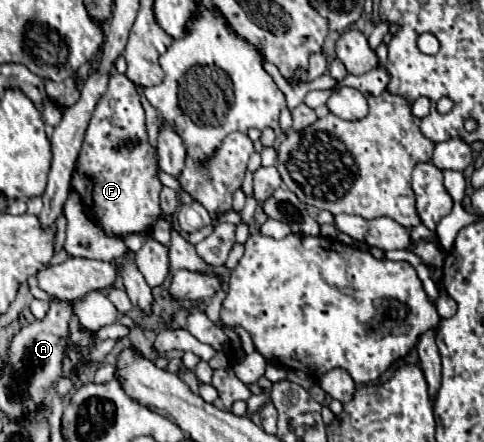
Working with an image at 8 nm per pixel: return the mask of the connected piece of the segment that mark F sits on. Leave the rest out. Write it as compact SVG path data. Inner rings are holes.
M113 71L107 91L93 109L71 177L71 191L79 193L83 205L111 237L147 233L153 221L161 217L159 193L163 185L157 177L157 153L149 145L145 111L139 99L139 89L123 73Z

